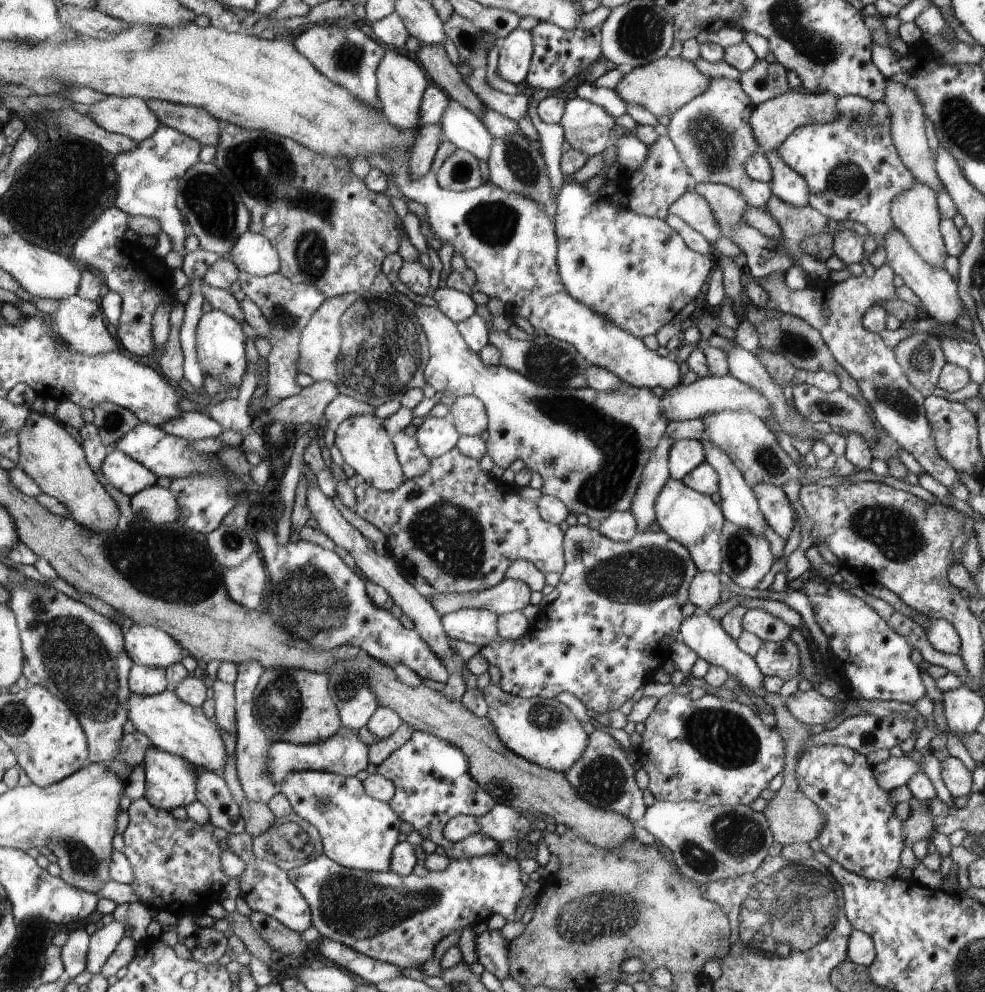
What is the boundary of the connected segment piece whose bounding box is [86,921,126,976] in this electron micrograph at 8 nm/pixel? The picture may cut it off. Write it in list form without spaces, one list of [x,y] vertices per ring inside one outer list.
[[[114,921],[107,925],[99,925],[98,930],[90,936],[90,948],[86,956],[86,970],[90,974],[94,976],[101,972],[105,960],[108,960],[120,939],[124,937],[125,930],[123,924]]]

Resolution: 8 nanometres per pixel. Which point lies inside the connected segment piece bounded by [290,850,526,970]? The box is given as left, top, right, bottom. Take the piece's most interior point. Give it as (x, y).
(398, 919)

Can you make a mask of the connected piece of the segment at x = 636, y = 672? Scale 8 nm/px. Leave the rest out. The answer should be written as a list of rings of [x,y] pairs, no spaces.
[[[578,523],[569,526],[566,532],[565,552],[567,553],[567,563],[561,573],[560,582],[555,586],[558,588],[560,596],[541,610],[536,622],[532,624],[525,638],[516,641],[491,642],[489,645],[483,646],[480,653],[486,657],[489,664],[500,668],[502,677],[499,685],[507,693],[514,696],[521,696],[525,699],[530,697],[554,699],[559,692],[569,692],[579,698],[587,709],[595,710],[598,713],[618,710],[628,698],[632,698],[632,694],[640,686],[645,686],[653,680],[652,670],[662,668],[663,664],[670,659],[670,646],[680,640],[679,628],[684,619],[682,617],[682,606],[689,600],[689,586],[699,570],[694,564],[688,549],[684,548],[679,542],[672,540],[664,531],[644,531],[634,535],[627,541],[612,540],[610,537],[602,535],[598,529],[592,529],[588,525]]]

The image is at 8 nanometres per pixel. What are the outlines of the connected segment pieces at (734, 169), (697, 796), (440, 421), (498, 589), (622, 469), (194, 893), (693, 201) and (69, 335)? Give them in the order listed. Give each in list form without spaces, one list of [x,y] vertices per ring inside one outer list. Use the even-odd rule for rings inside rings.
[[[725,77],[713,78],[708,90],[670,116],[668,138],[680,153],[684,166],[697,183],[718,183],[735,188],[744,195],[750,207],[765,208],[773,195],[770,184],[755,181],[745,171],[745,163],[754,153],[762,151],[750,124],[755,105],[740,82]]]
[[[670,692],[660,699],[654,712],[643,722],[642,744],[637,753],[649,776],[648,790],[657,801],[700,801],[716,805],[752,804],[760,798],[774,776],[782,775],[785,765],[785,742],[775,726],[770,728],[748,706],[706,693],[694,702],[690,696]]]
[[[426,415],[422,424],[417,427],[414,437],[420,443],[423,452],[432,460],[456,447],[462,434],[450,416]]]
[[[504,578],[487,591],[474,593],[439,593],[430,600],[432,606],[444,616],[460,609],[486,609],[498,616],[512,611],[522,611],[530,602],[533,590],[524,582]]]
[[[426,305],[415,306],[414,318],[421,326],[424,334],[427,336],[427,345],[429,346],[429,359],[424,367],[424,378],[434,390],[440,392],[449,392],[458,396],[475,396],[478,400],[483,401],[483,405],[487,411],[488,424],[487,430],[489,438],[487,442],[487,454],[493,460],[496,466],[506,470],[514,462],[520,458],[525,462],[525,466],[532,472],[538,472],[543,478],[543,485],[541,492],[544,495],[552,495],[553,497],[561,500],[566,508],[575,515],[586,514],[589,518],[596,518],[596,520],[603,521],[608,518],[614,511],[625,511],[631,508],[631,503],[635,498],[635,492],[639,488],[639,483],[642,482],[643,468],[651,458],[651,452],[655,450],[661,441],[662,435],[666,433],[666,426],[668,424],[664,416],[661,415],[661,406],[659,405],[659,398],[652,393],[649,388],[640,388],[622,382],[621,385],[614,387],[612,390],[597,391],[596,389],[588,386],[582,388],[556,388],[549,387],[548,385],[540,385],[524,376],[522,373],[517,373],[514,369],[508,368],[505,364],[498,363],[497,365],[488,365],[476,353],[467,341],[464,340],[463,335],[459,332],[458,324],[448,318],[440,309],[436,307],[429,307]]]
[[[146,797],[132,801],[127,811],[129,823],[121,834],[124,840],[121,851],[131,862],[134,880],[130,886],[137,892],[141,903],[156,907],[158,911],[172,912],[178,917],[200,916],[212,903],[221,903],[222,890],[230,878],[220,866],[220,846],[210,832],[190,818],[185,821],[176,819],[171,812],[156,808]]]
[[[686,191],[674,204],[671,204],[669,212],[682,218],[688,226],[700,232],[704,238],[715,247],[715,242],[721,235],[721,226],[716,222],[709,202],[696,191]]]
[[[78,295],[60,299],[58,310],[52,314],[55,317],[54,330],[63,337],[68,349],[89,357],[97,354],[114,352],[120,348],[118,340],[109,324],[104,322],[104,315],[96,301],[83,299]]]

